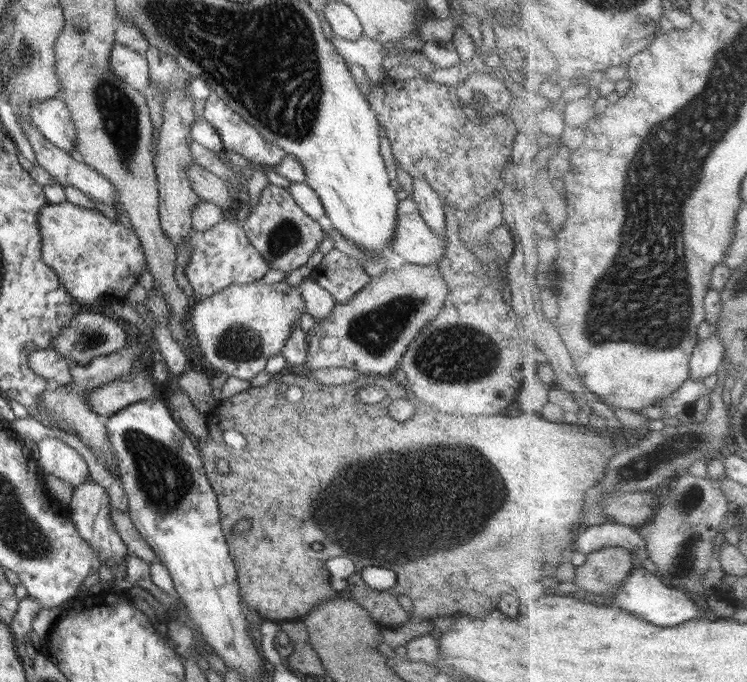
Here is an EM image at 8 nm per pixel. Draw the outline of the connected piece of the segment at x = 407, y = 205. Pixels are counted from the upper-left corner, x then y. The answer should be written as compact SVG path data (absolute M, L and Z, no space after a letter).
M411 198L398 202L396 211L396 232L390 240L392 251L400 255L406 264L438 266L445 254L446 238L426 225L418 205Z

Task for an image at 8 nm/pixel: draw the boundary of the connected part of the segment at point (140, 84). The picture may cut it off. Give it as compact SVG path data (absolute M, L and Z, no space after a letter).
M114 43L110 50L110 67L116 77L126 81L132 88L144 91L150 84L148 61L145 53Z

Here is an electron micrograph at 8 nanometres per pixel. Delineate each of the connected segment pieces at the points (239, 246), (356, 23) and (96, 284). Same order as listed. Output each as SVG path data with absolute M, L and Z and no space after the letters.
M227 214L222 221L203 232L192 229L180 246L186 244L190 244L192 252L184 274L193 292L201 298L212 296L232 285L255 283L269 271L268 263L252 246L243 226L238 225L233 214Z
M329 2L324 7L321 17L330 24L334 36L338 38L355 41L364 36L363 26L357 14L347 4Z
M69 201L46 204L38 212L38 231L42 237L42 261L52 267L64 288L78 303L94 304L98 300L125 300L130 288L139 283L147 267L145 253L135 229L126 228L107 214L106 210L80 207Z

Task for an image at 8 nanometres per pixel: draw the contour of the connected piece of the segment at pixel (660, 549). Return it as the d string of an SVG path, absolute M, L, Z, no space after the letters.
M683 473L674 480L674 492L663 495L658 512L648 524L640 527L648 541L647 553L657 564L657 574L672 587L689 595L705 593L706 575L717 561L716 540L722 532L722 522L730 512L728 494L722 488L724 477L698 477Z

